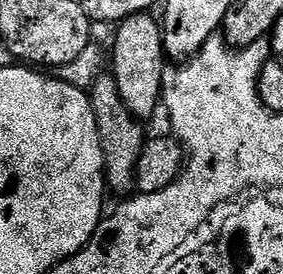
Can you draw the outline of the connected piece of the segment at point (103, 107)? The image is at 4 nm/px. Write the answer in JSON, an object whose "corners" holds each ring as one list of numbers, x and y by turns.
{"corners":[[112,74,100,75,95,85,88,92,88,97,93,102,95,119,99,125,99,137,105,154,105,182,108,190,129,191,134,190,137,182,137,166,147,142,147,134,143,128,142,120,136,119,123,103,119,95,119,85,113,80]]}

